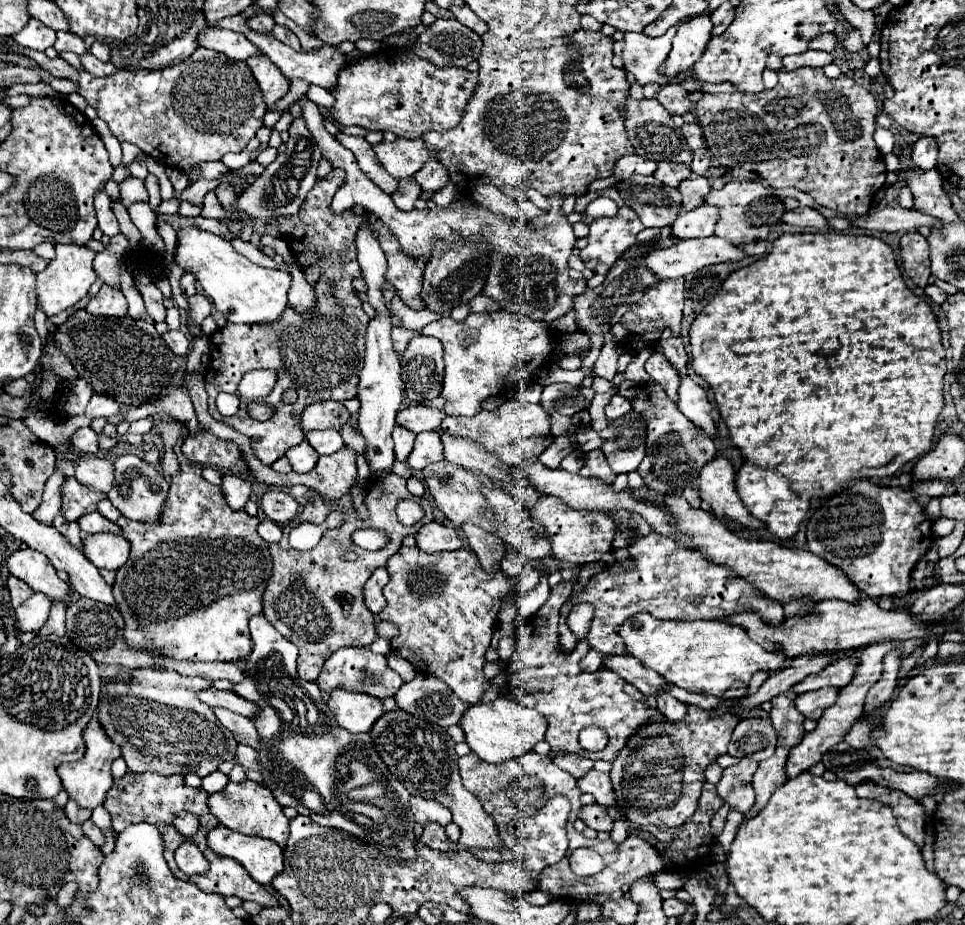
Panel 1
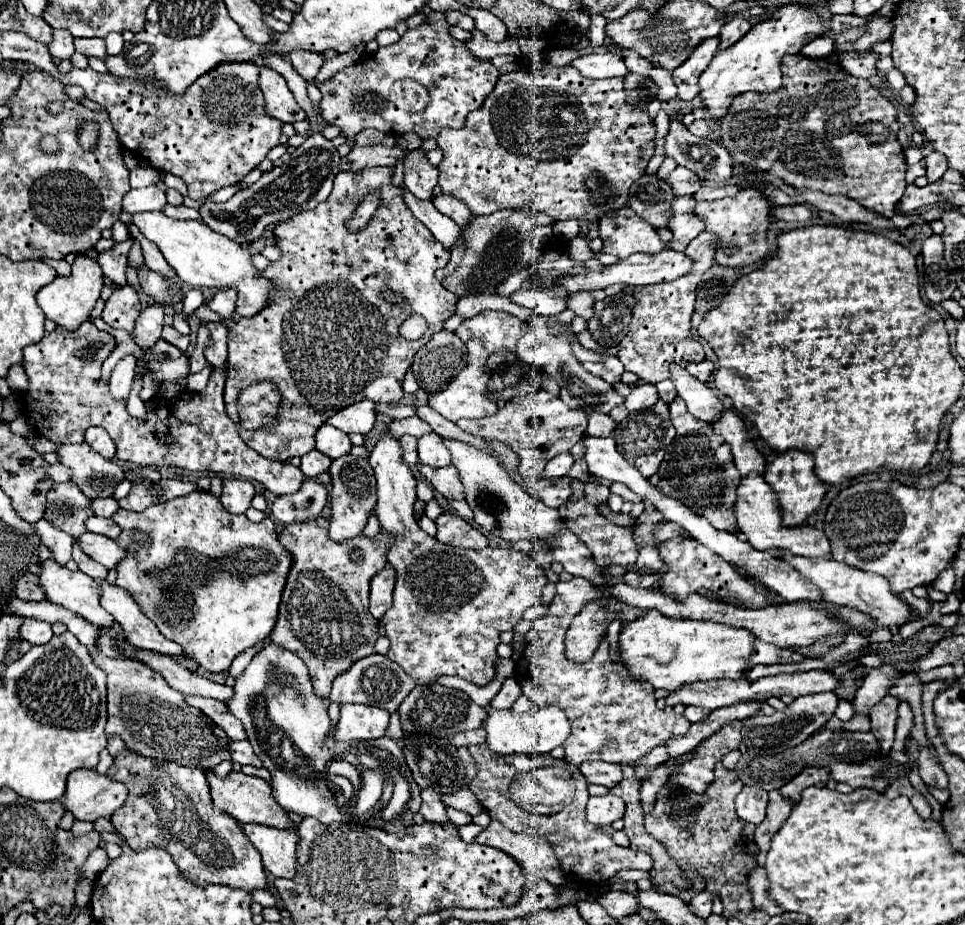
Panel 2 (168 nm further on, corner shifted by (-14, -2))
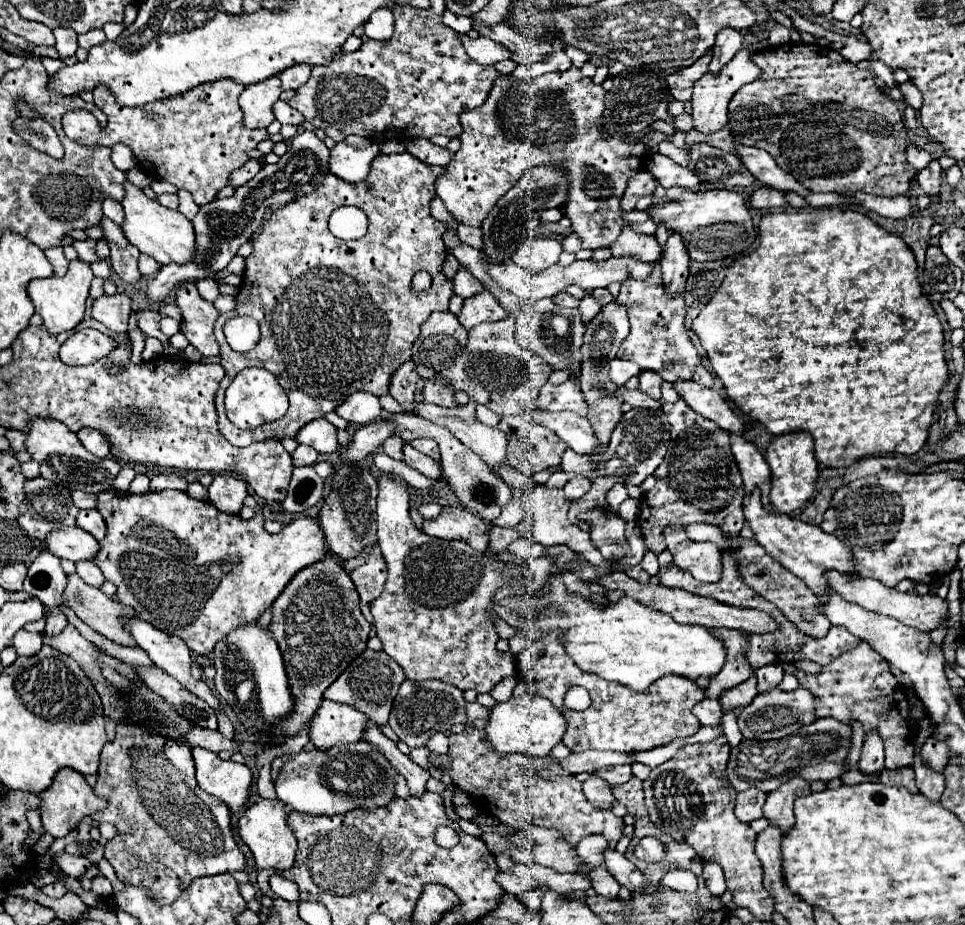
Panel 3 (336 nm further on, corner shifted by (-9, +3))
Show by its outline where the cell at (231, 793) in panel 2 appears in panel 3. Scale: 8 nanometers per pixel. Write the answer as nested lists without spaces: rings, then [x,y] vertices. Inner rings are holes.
[[[193,746],[193,762],[199,786],[223,800],[231,812],[245,806],[251,786],[251,770],[245,764],[233,760],[221,760],[219,754],[209,752],[201,746]]]

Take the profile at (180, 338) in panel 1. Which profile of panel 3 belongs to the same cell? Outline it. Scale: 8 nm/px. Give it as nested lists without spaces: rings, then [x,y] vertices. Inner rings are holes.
[[[143,308],[143,310],[137,310],[137,326],[141,328],[141,332],[145,332],[147,336],[153,336],[153,338],[159,338],[163,344],[169,342],[169,338],[159,330],[159,320],[161,320],[161,314],[153,308]]]

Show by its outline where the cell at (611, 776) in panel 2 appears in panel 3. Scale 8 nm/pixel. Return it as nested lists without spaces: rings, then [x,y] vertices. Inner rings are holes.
[[[621,764],[621,766],[601,768],[601,770],[597,770],[597,776],[601,776],[601,778],[603,778],[605,782],[609,782],[611,786],[617,786],[617,784],[629,782],[629,778],[631,778],[633,774],[631,774],[631,766],[629,766],[629,764]]]

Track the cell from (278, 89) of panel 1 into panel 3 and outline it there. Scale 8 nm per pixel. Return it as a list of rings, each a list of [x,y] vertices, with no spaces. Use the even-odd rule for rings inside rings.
[[[277,76],[247,86],[239,96],[245,128],[267,128],[275,120],[273,104],[279,100],[279,94],[281,82]]]

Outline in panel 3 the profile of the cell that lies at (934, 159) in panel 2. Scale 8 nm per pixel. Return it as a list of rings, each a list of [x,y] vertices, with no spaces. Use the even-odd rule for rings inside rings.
[[[933,160],[927,168],[923,168],[917,174],[917,182],[923,188],[925,196],[929,196],[933,200],[939,200],[937,196],[941,194],[941,178],[943,178],[943,170],[941,170],[941,166],[939,166],[937,160]]]

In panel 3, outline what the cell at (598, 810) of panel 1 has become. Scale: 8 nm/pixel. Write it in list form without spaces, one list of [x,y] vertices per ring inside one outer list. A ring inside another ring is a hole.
[[[591,774],[583,782],[583,792],[585,792],[587,800],[601,810],[609,810],[609,806],[615,802],[613,794],[611,794],[611,786],[603,778],[597,778],[597,774]]]

